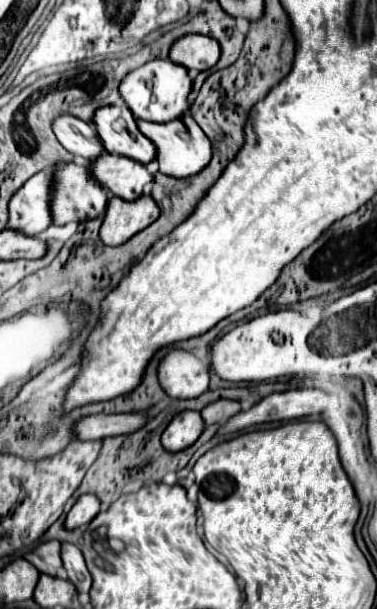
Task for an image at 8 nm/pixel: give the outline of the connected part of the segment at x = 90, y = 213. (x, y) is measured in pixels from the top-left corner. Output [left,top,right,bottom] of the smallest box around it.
[54,164,108,226]

